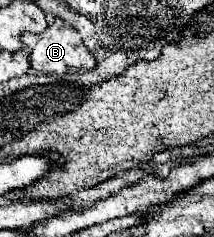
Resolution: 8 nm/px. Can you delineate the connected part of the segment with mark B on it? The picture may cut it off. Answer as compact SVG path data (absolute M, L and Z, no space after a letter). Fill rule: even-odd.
M55 19L55 23L49 25L39 35L25 33L21 41L31 49L31 67L39 73L63 75L69 71L93 71L95 69L95 59L91 51L83 45L81 35L75 29L71 29L71 25L67 25L63 19Z

